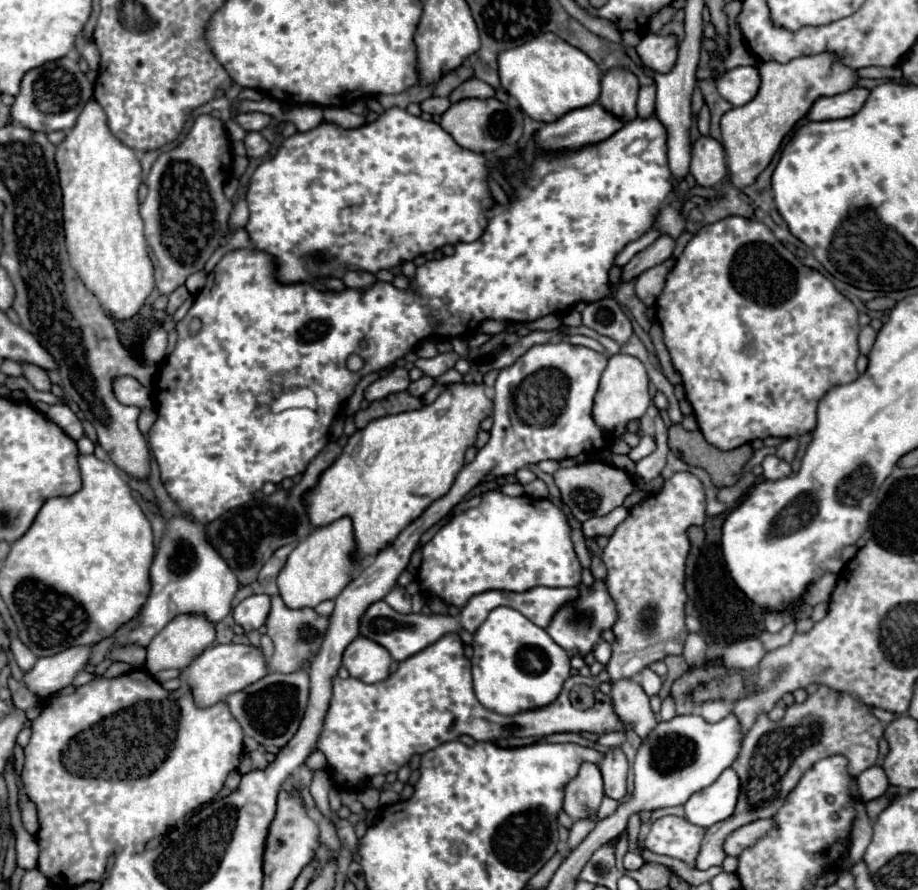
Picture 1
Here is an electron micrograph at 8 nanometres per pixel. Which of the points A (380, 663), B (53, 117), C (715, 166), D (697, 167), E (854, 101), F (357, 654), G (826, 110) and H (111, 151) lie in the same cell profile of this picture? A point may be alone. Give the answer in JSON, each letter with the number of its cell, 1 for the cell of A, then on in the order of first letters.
{"A":1,"B":2,"C":3,"D":3,"E":4,"F":1,"G":4,"H":5}

